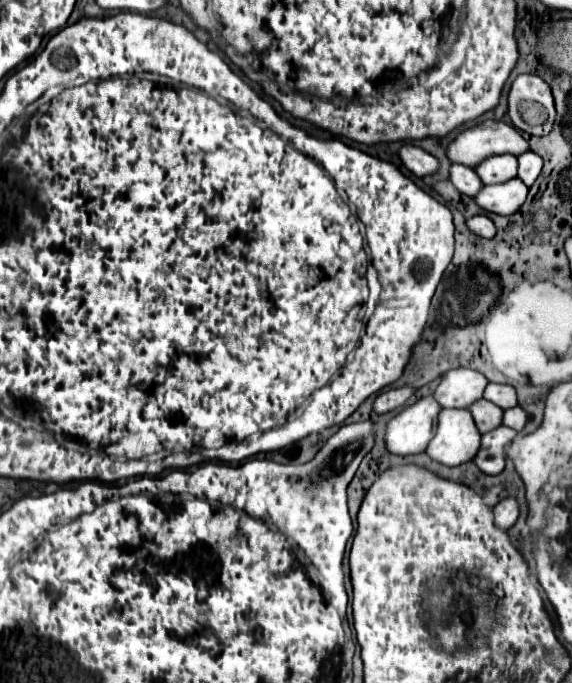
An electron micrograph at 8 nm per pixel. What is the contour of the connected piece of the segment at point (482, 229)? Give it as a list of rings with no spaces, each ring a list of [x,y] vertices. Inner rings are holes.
[[[476,215],[476,217],[468,219],[466,223],[468,223],[468,229],[474,231],[476,235],[480,235],[480,237],[492,239],[496,235],[496,227],[494,227],[494,223],[486,215]]]

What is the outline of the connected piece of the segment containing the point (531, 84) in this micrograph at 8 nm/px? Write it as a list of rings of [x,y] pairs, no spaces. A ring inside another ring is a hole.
[[[520,75],[512,89],[510,89],[510,97],[508,97],[508,107],[510,107],[510,117],[512,117],[512,123],[514,127],[530,133],[530,135],[548,135],[552,131],[552,123],[554,123],[554,97],[552,97],[552,91],[550,91],[550,85],[536,77],[536,75]],[[522,101],[536,101],[540,105],[544,105],[548,109],[548,121],[540,127],[530,127],[522,121],[520,117],[520,103]]]

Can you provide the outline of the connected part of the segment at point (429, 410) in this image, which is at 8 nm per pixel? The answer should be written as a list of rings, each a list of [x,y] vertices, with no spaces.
[[[432,395],[418,399],[416,403],[402,409],[386,427],[386,447],[396,455],[424,453],[432,435],[436,435],[436,415],[440,405]]]

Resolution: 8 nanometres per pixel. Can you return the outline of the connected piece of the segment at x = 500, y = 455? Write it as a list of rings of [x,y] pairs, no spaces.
[[[498,427],[482,435],[482,447],[474,457],[474,463],[488,475],[498,475],[506,467],[506,449],[518,433],[508,427]]]

